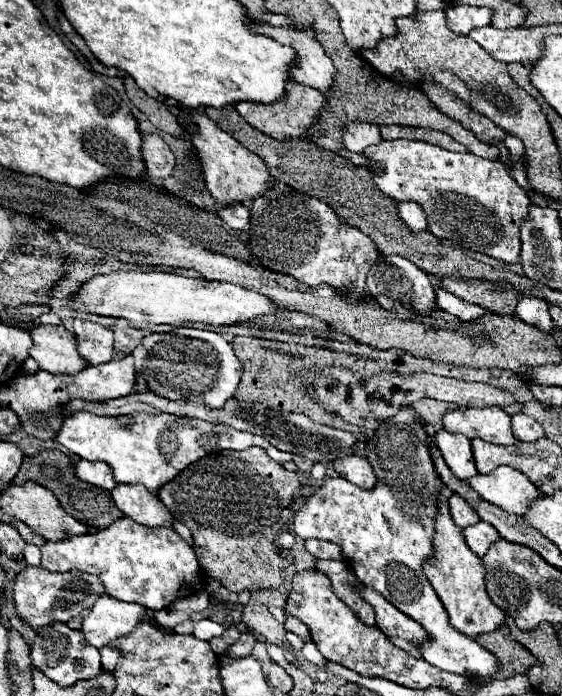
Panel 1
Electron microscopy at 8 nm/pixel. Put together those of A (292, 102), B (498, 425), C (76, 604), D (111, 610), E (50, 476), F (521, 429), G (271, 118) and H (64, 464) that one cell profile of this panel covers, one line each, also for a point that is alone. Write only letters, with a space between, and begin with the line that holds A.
A G
B
C
D
E H
F

